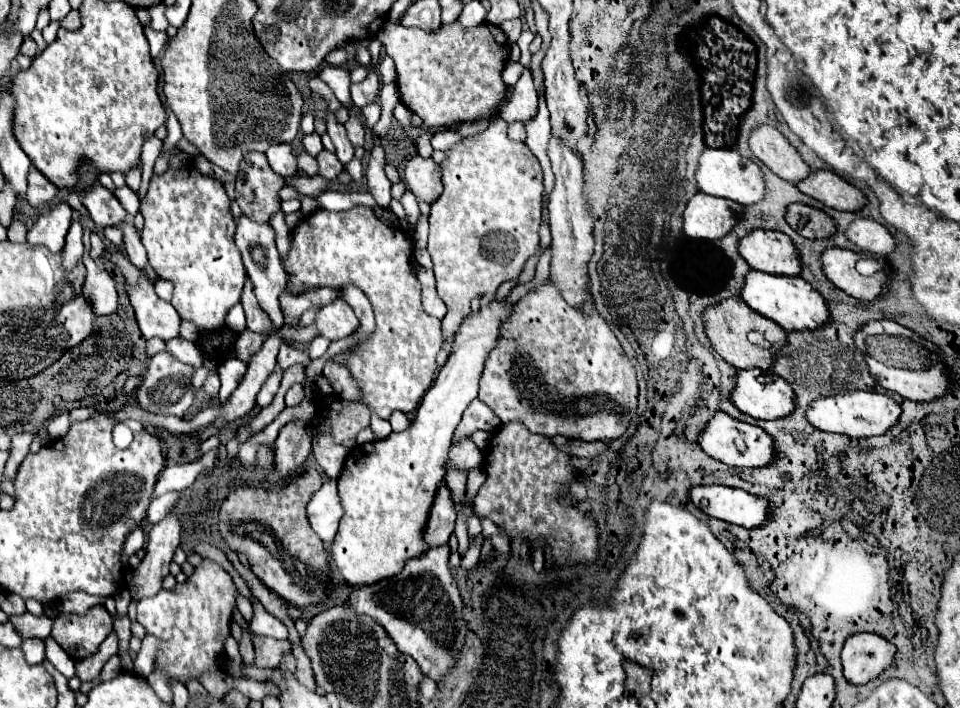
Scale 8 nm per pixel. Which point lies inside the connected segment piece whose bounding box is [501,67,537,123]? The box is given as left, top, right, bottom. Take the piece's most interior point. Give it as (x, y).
(523, 105)

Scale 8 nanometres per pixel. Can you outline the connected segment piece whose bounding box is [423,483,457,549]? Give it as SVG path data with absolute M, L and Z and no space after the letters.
M439 485L437 493L435 493L435 501L431 507L431 515L429 521L425 525L425 533L423 539L427 543L427 547L439 547L445 545L453 533L453 525L455 525L455 511L453 511L453 503L451 503L451 495L447 485Z

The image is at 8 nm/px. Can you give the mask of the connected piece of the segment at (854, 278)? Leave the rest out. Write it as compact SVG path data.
M831 247L831 249L825 249L821 253L821 267L823 267L823 273L827 279L831 279L831 283L835 287L839 287L841 291L845 291L847 295L855 297L855 299L877 299L885 293L885 277L863 277L857 269L855 269L855 263L857 259L861 259L863 253L855 253L855 251L849 251L849 249L839 249L839 247Z

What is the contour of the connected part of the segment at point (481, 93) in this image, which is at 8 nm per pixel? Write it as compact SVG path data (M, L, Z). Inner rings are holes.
M387 21L379 29L377 39L395 61L401 101L421 117L423 127L441 127L485 117L507 89L501 71L509 59L509 39L491 23L463 29L455 21L441 25L437 33L427 33Z

